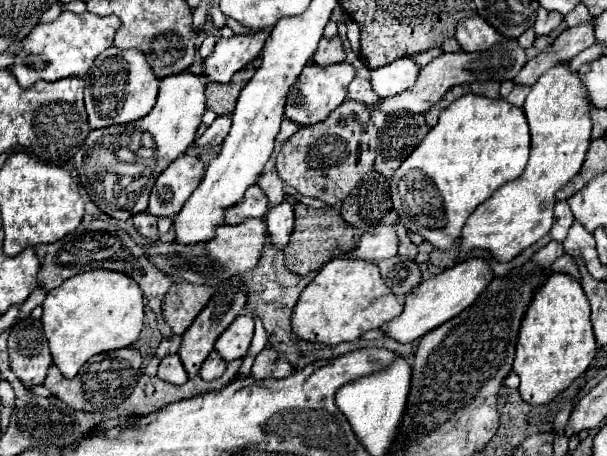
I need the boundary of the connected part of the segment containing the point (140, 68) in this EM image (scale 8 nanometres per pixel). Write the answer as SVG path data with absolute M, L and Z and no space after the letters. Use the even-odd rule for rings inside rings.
M116 46L104 50L84 76L84 104L90 128L104 128L112 124L128 124L144 118L156 104L158 78L140 50L118 50Z

